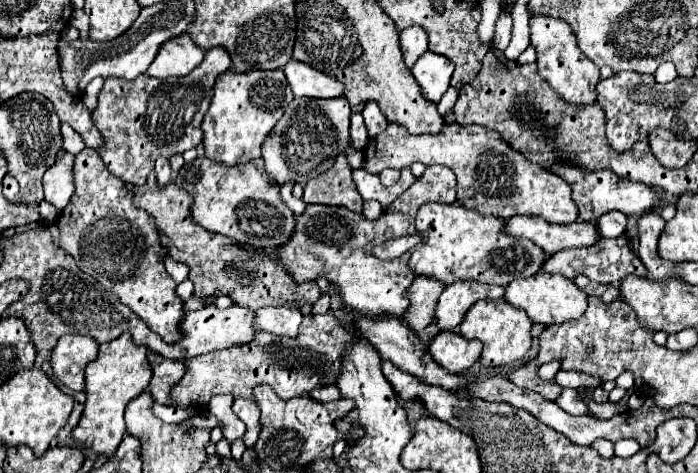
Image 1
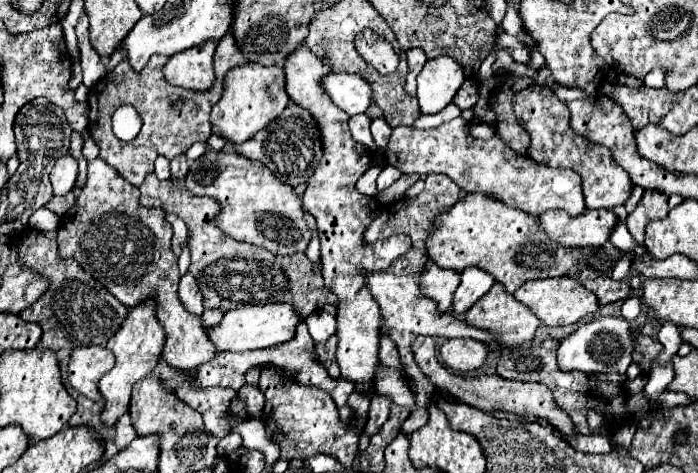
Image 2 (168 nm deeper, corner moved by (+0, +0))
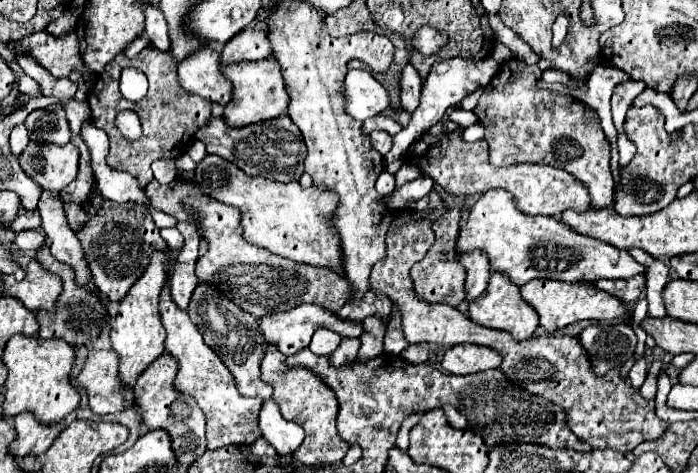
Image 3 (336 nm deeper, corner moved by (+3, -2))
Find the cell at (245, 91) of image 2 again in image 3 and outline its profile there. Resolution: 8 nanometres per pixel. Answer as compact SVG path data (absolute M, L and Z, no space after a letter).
M274 58L256 60L256 62L222 64L222 72L234 84L234 98L230 104L224 106L224 118L230 126L246 126L246 124L272 120L272 118L286 114L290 98L288 98L288 90L284 86L280 64Z

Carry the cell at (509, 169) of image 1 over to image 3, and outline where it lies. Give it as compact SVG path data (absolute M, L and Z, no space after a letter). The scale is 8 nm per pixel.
M456 130L452 134L440 134L436 142L426 134L422 134L418 140L412 142L408 150L408 160L418 166L418 170L426 176L430 176L438 186L442 186L448 194L454 196L474 196L482 194L494 188L504 188L514 194L516 206L520 212L528 216L552 216L560 218L560 214L568 208L574 208L578 212L584 212L590 208L590 194L584 184L580 184L572 174L566 170L546 166L546 164L518 164L508 168L496 168L488 162L488 144L486 140L478 142L464 142L462 130Z

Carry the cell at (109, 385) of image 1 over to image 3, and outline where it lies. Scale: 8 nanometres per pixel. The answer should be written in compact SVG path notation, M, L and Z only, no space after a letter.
M156 250L156 254L152 254L152 260L148 262L148 268L138 278L138 282L132 284L128 294L122 298L122 302L118 306L118 314L112 322L110 340L112 340L114 352L120 358L120 380L126 386L134 384L136 378L148 368L148 364L152 364L164 352L166 330L160 322L158 298L160 298L160 292L162 292L162 288L166 284L166 278L168 278L168 270L166 270L168 252L170 250Z

